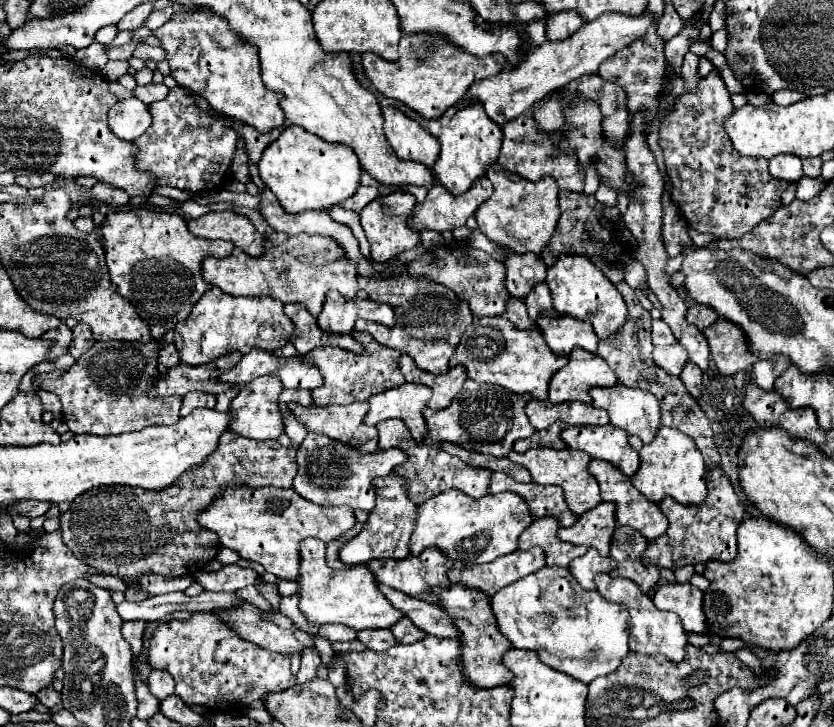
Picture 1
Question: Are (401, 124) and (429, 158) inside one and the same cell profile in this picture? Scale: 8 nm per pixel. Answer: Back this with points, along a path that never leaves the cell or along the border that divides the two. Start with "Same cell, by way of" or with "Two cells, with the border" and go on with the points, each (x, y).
Same cell, by way of (413, 143)

